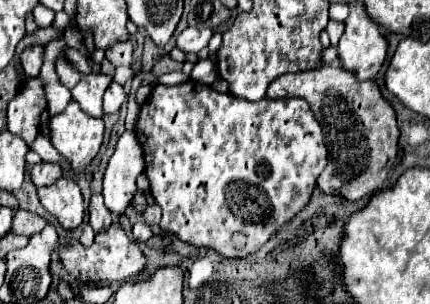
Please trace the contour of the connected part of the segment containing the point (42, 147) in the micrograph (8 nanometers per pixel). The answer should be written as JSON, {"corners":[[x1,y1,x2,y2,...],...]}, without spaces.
{"corners":[[43,134,31,144,31,150,35,150,35,152,39,152,39,156,43,158,43,160,47,160,47,162,61,162,61,154,57,154,57,150,53,150,53,144,49,142,49,138,45,138]]}

